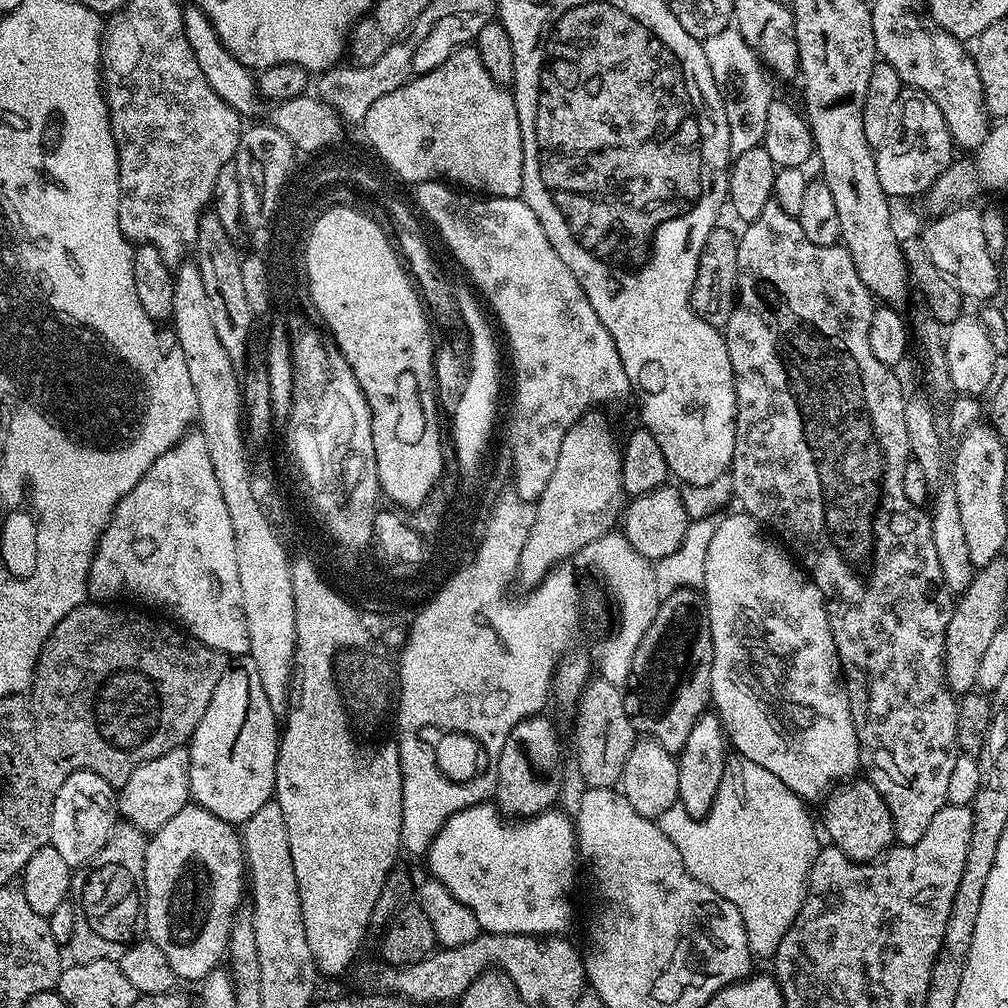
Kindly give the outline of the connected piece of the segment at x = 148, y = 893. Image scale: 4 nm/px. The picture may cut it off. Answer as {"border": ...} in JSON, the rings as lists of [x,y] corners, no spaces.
{"border":[[[189,803],[188,807],[178,810],[178,814],[174,814],[174,818],[162,826],[162,830],[151,833],[146,850],[142,924],[148,927],[147,939],[153,940],[158,950],[166,954],[166,962],[170,962],[170,970],[174,970],[177,981],[199,982],[205,980],[215,968],[221,967],[228,950],[232,926],[238,920],[236,911],[240,908],[243,896],[245,899],[244,845],[233,825],[210,814],[210,810]]]}

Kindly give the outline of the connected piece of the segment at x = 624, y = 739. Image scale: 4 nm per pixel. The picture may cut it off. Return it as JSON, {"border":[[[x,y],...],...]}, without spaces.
{"border":[[[592,678],[585,683],[578,701],[580,717],[576,720],[576,764],[588,788],[616,788],[619,785],[626,758],[636,745],[638,728],[628,717],[624,696],[611,680]]]}

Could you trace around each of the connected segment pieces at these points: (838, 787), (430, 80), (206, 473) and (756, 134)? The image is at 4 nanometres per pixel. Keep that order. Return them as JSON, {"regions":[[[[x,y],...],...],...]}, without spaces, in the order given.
{"regions":[[[[852,778],[835,785],[823,797],[824,828],[835,847],[841,848],[851,860],[879,860],[896,840],[892,815],[878,790],[867,778]]],[[[465,46],[459,48],[454,55],[451,55],[442,66],[436,67],[434,71],[430,71],[426,75],[413,77],[408,84],[404,84],[398,90],[391,91],[383,98],[378,98],[367,111],[362,121],[362,127],[364,127],[367,140],[377,150],[375,151],[377,157],[385,165],[387,163],[398,177],[410,182],[410,184],[438,180],[477,190],[479,193],[494,197],[518,198],[522,194],[522,162],[524,161],[524,155],[522,154],[522,134],[520,133],[516,102],[513,93],[507,87],[496,84],[494,78],[490,78],[490,74],[486,74],[486,66],[482,66],[482,58],[478,58],[475,47]]],[[[202,431],[185,432],[173,448],[152,463],[138,486],[118,502],[96,543],[96,556],[88,575],[88,594],[96,602],[133,600],[136,606],[144,603],[145,609],[157,608],[165,612],[160,613],[165,617],[173,616],[168,618],[183,626],[188,635],[229,658],[249,655],[250,638],[242,604],[242,582],[238,578],[234,529],[230,526],[230,513],[226,511],[222,490],[218,488],[218,478],[214,476],[210,446],[206,446]]],[[[734,26],[714,34],[702,43],[703,53],[706,54],[706,62],[710,65],[715,84],[719,92],[724,94],[726,120],[730,127],[730,148],[735,157],[763,143],[767,111],[772,101],[772,94],[766,80],[767,75],[755,52]]]]}

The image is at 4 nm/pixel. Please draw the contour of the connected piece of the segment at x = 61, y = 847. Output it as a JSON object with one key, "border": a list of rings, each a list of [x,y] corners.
{"border":[[[75,772],[62,782],[50,814],[50,846],[73,870],[95,858],[118,823],[118,796],[113,785],[93,772]]]}

